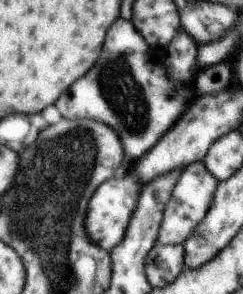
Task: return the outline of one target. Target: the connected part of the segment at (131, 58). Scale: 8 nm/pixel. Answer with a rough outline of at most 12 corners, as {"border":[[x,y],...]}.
{"border":[[120,18],[104,58],[56,102],[94,119],[139,160],[173,127],[176,85],[135,23]]}

